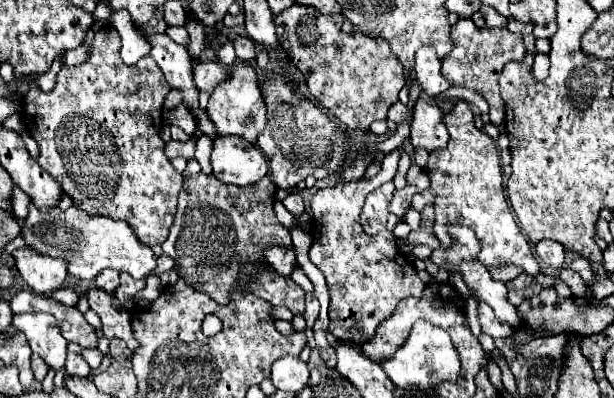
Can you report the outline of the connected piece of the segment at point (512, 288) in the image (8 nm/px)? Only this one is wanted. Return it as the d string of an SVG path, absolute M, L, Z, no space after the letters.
M540 272L536 276L520 274L518 278L506 282L508 300L518 306L520 302L524 302L524 298L532 298L532 294L538 294L544 288L554 288L554 284L556 284L556 278L550 274L544 274L544 272Z

